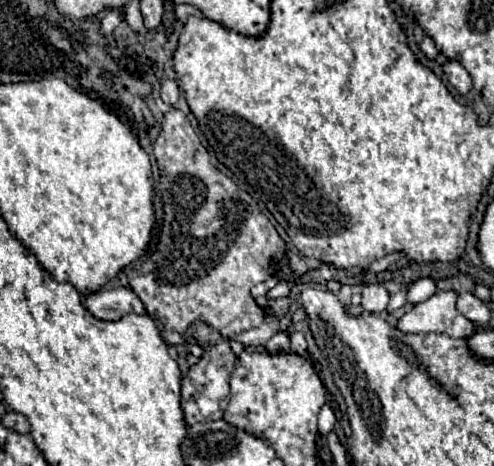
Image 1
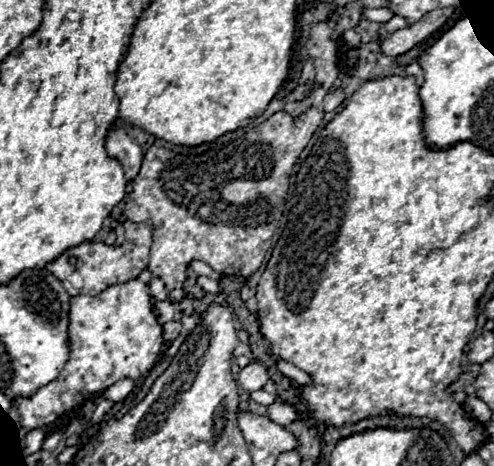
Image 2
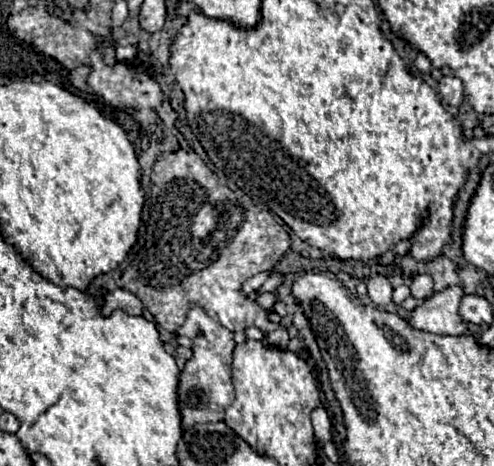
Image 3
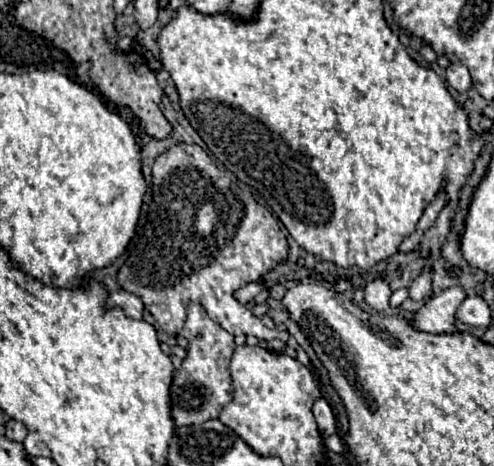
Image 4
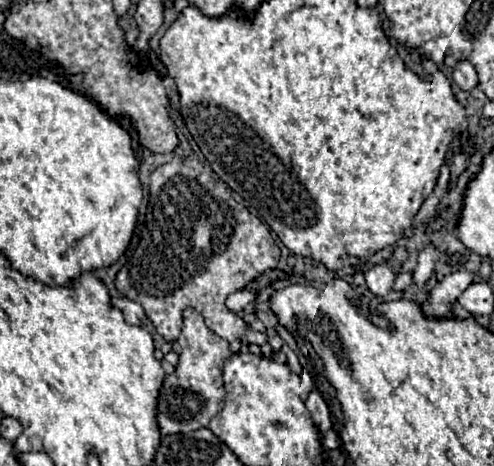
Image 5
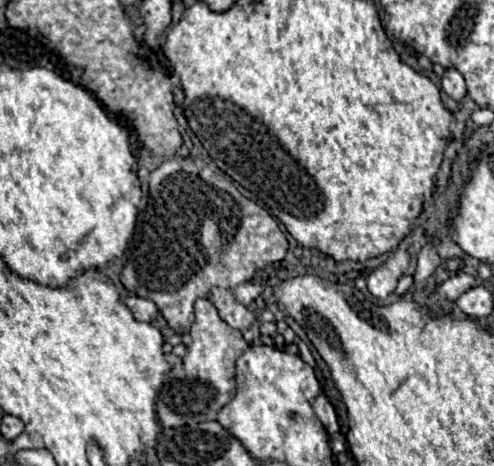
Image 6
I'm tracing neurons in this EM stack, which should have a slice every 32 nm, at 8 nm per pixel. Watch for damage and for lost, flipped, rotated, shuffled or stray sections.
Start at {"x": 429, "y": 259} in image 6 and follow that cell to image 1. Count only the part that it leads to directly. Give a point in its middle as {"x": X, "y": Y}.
{"x": 425, "y": 288}

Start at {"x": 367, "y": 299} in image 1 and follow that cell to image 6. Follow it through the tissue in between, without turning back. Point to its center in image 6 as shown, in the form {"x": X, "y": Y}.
{"x": 383, "y": 282}

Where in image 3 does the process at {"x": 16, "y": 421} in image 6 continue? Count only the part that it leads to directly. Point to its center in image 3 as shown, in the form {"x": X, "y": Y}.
{"x": 7, "y": 422}

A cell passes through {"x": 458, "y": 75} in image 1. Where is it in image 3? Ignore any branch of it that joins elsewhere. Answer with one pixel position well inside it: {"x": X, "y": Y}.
{"x": 452, "y": 88}

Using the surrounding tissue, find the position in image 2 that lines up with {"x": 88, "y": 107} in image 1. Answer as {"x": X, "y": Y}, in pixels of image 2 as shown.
{"x": 283, "y": 33}

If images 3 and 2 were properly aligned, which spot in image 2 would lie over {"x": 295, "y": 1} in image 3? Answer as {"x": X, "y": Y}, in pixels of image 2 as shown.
{"x": 479, "y": 170}

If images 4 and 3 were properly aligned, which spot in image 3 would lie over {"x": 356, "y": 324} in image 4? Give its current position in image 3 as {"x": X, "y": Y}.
{"x": 360, "y": 317}

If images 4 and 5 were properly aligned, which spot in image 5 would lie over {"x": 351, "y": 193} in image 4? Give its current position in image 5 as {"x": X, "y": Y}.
{"x": 339, "y": 202}

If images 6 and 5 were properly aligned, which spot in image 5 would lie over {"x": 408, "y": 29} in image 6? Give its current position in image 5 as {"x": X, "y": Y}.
{"x": 414, "y": 37}

